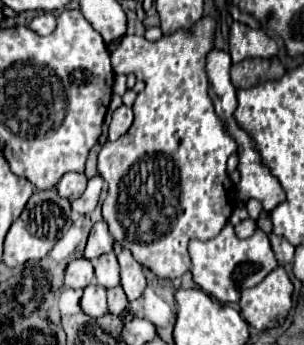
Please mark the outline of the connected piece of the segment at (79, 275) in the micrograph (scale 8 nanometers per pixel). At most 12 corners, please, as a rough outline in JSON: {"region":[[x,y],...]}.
{"region":[[71,259],[65,269],[67,287],[95,281],[89,259]]}

